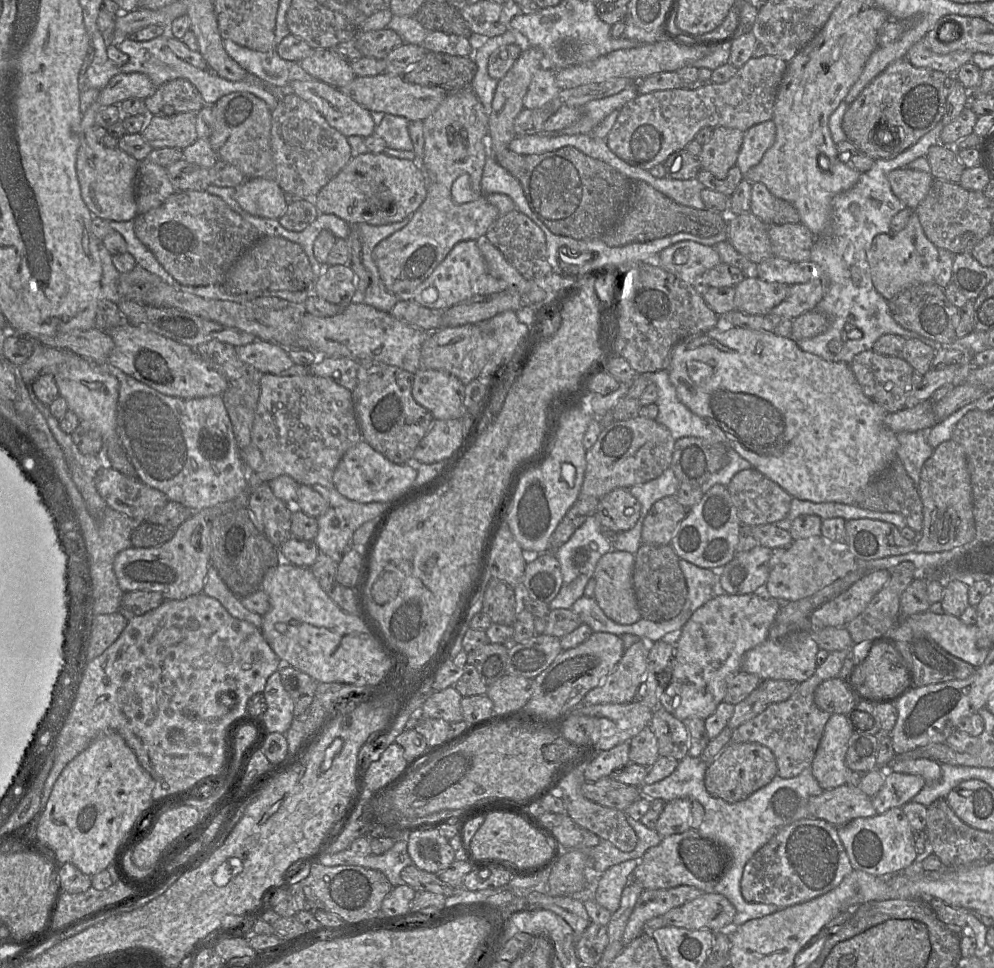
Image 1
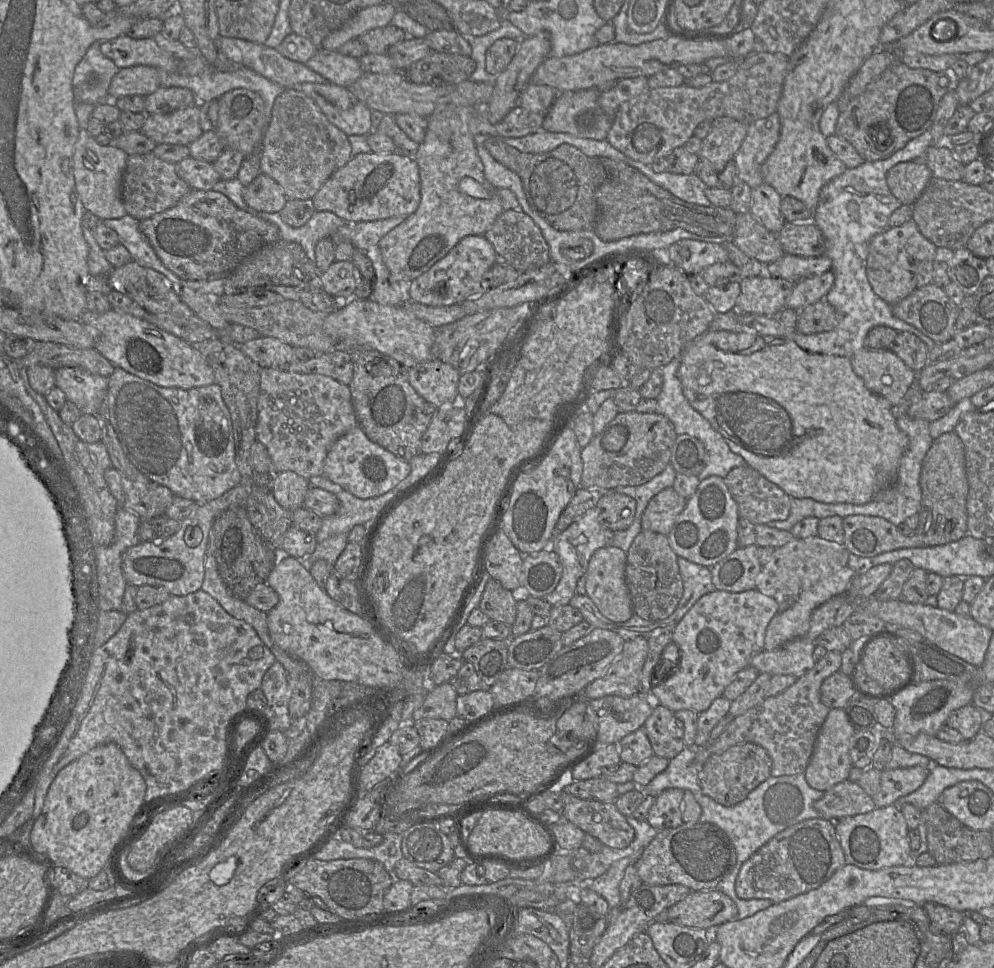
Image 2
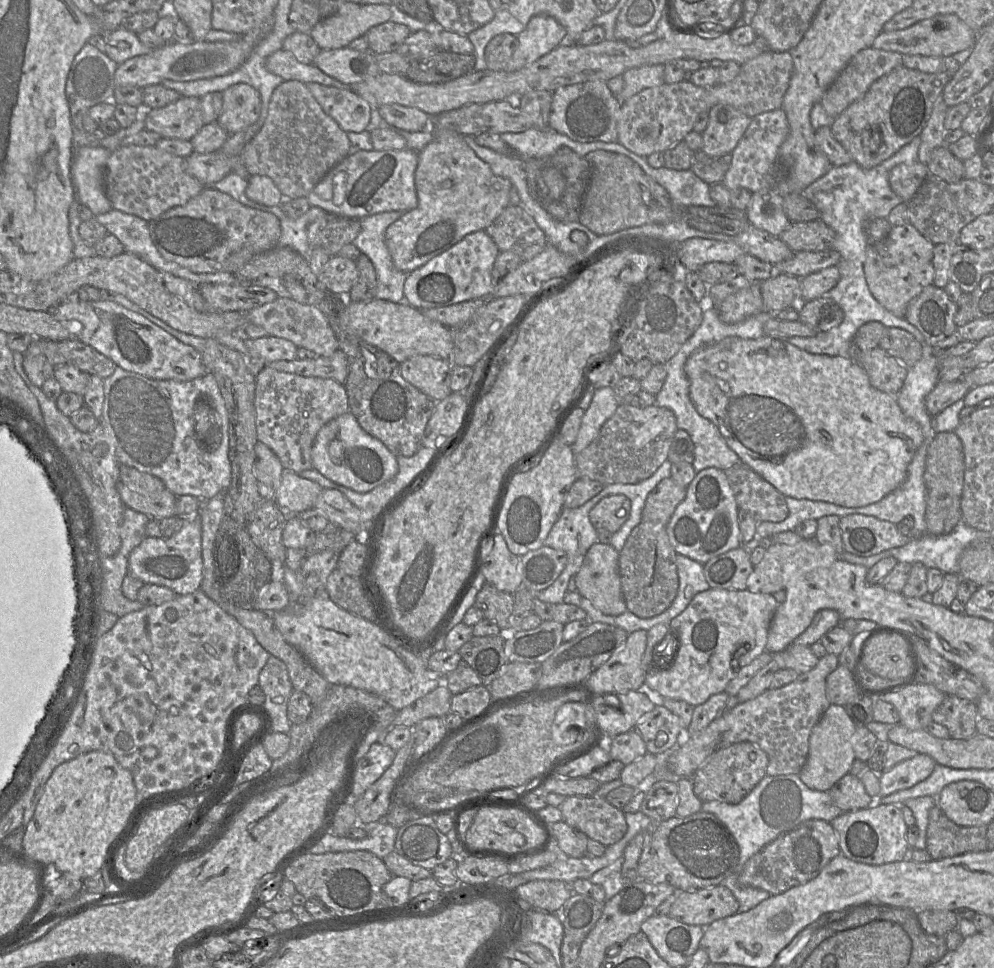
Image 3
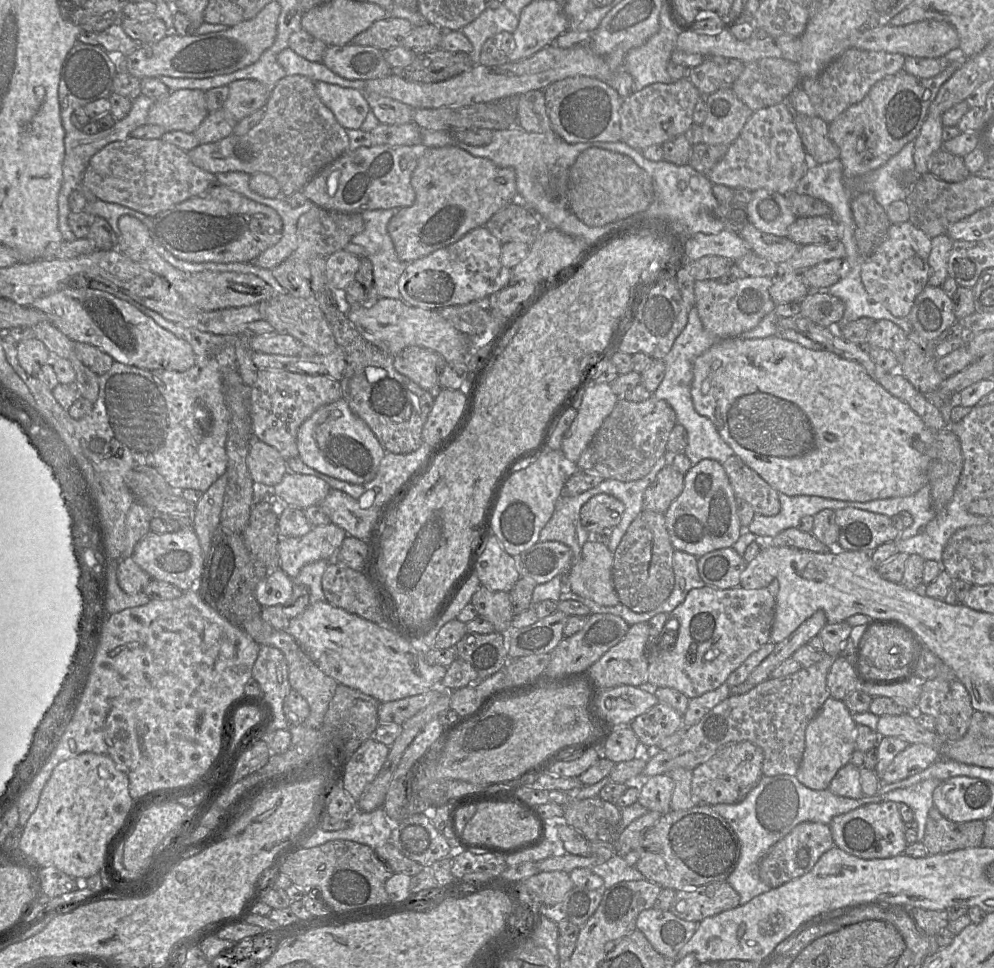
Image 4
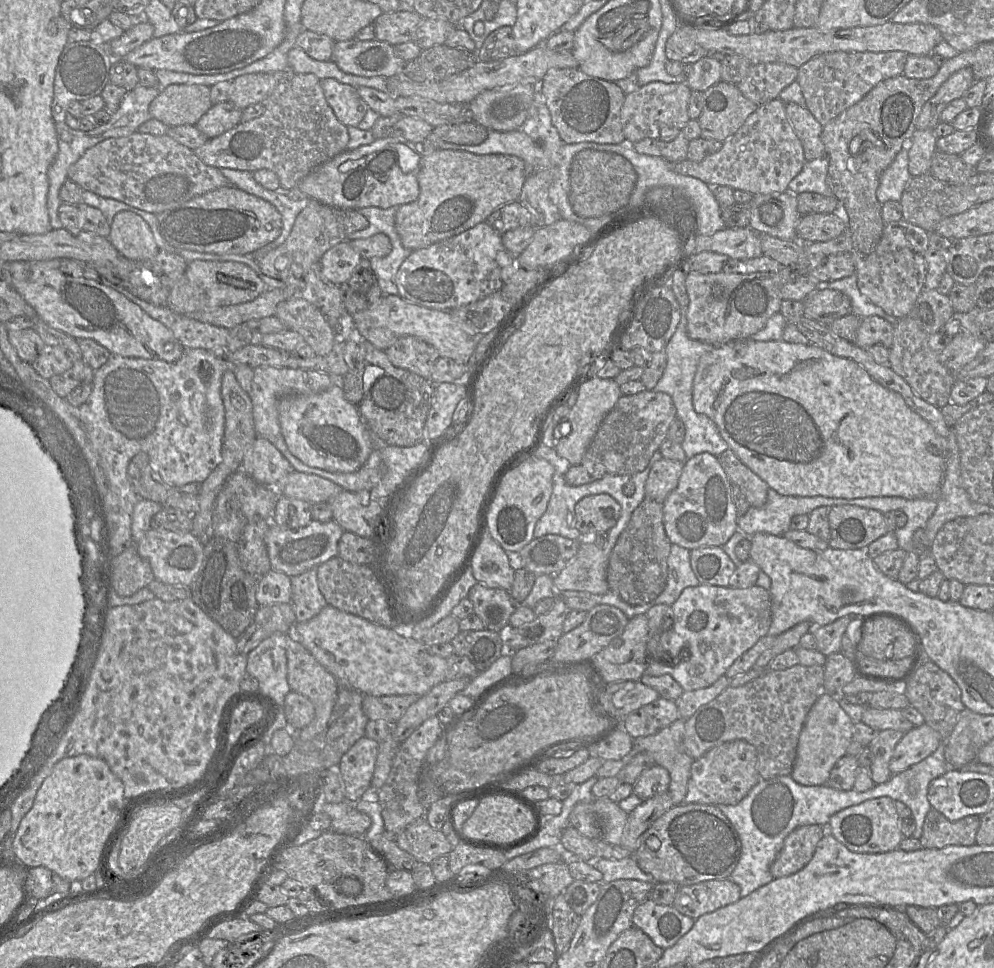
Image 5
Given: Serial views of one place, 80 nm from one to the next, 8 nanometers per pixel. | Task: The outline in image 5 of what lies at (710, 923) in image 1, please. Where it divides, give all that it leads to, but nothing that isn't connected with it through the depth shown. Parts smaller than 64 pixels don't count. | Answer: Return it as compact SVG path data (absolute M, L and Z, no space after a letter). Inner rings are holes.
M731 879L706 880L679 886L672 906L681 914L696 920L740 898L740 887Z

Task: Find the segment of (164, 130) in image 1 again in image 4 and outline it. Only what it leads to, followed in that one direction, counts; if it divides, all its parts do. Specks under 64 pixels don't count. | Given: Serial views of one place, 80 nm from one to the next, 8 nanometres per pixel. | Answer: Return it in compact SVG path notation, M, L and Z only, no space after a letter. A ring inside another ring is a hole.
M179 89L154 102L147 124L161 126L166 132L194 133L208 113L204 91Z

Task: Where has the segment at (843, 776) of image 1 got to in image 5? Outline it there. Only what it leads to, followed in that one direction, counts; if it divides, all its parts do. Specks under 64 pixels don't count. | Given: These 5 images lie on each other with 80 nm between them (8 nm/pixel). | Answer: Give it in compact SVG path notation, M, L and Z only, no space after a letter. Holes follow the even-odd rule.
M826 692L821 695L809 711L800 732L790 776L801 785L826 784L835 763L847 754L847 748L853 738L853 725L853 721L837 699Z

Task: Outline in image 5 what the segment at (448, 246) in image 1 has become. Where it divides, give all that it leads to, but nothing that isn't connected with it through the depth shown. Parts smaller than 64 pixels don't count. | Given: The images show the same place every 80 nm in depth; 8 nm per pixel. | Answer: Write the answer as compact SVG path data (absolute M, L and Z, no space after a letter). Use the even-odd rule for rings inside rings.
M449 149L422 151L418 172L419 197L414 202L400 205L395 216L395 228L402 245L410 251L426 248L485 222L498 208L507 203L519 201L525 178L525 162L513 155L477 155Z

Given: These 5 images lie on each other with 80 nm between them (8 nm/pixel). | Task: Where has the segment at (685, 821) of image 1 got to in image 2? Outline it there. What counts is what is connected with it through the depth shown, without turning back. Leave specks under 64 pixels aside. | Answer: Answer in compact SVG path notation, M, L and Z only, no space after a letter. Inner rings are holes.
M670 788L655 797L647 821L657 831L676 828L684 823L682 819L684 790Z

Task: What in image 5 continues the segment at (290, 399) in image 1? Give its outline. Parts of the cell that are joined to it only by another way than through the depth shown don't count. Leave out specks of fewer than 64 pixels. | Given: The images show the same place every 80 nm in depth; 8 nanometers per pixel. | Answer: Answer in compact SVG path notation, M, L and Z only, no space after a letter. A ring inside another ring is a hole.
M259 366L254 369L249 397L253 406L253 417L257 437L269 440L280 452L288 451L279 421L280 400L289 395L311 395L321 393L335 384L334 379L323 372L287 367Z

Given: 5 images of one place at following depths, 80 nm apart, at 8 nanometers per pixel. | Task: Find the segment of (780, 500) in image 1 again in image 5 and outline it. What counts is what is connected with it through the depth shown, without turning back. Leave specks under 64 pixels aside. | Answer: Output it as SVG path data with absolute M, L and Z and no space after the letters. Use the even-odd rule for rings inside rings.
M731 448L725 450L718 459L730 484L740 488L750 506L762 507L767 501L769 486L744 465Z

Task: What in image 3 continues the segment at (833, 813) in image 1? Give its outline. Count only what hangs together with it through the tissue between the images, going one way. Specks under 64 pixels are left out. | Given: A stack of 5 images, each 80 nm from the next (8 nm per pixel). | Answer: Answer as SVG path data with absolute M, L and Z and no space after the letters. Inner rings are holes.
M850 772L838 780L828 792L834 804L843 812L868 808L875 803L860 778Z

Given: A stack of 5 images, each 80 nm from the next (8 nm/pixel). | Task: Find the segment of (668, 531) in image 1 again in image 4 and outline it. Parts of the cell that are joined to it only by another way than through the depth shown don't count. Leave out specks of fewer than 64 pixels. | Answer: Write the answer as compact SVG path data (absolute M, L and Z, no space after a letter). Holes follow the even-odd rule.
M666 465L656 475L644 493L643 510L665 515L671 503L684 488L684 475Z

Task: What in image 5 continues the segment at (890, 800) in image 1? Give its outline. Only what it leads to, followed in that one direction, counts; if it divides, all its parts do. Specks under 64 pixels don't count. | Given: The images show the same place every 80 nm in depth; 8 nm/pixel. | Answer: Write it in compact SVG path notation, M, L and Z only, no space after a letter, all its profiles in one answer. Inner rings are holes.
M926 723L904 733L889 763L892 775L901 773L927 758L942 743L942 736Z

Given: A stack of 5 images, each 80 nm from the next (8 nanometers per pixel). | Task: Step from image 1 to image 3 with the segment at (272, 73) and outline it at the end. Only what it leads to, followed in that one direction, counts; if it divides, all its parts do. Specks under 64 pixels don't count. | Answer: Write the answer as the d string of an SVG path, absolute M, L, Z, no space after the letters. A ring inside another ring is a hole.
M279 49L270 54L266 59L266 68L285 80L298 80L304 84L317 82L327 86L350 89L351 85L328 76L314 64L299 62L295 56L284 49Z

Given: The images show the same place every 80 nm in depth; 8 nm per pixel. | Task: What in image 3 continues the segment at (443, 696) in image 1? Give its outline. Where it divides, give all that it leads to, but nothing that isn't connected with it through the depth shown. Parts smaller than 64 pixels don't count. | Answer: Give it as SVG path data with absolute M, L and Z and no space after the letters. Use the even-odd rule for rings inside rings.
M445 683L441 684L424 697L399 710L392 726L413 727L424 719L443 717L451 711L452 696Z

